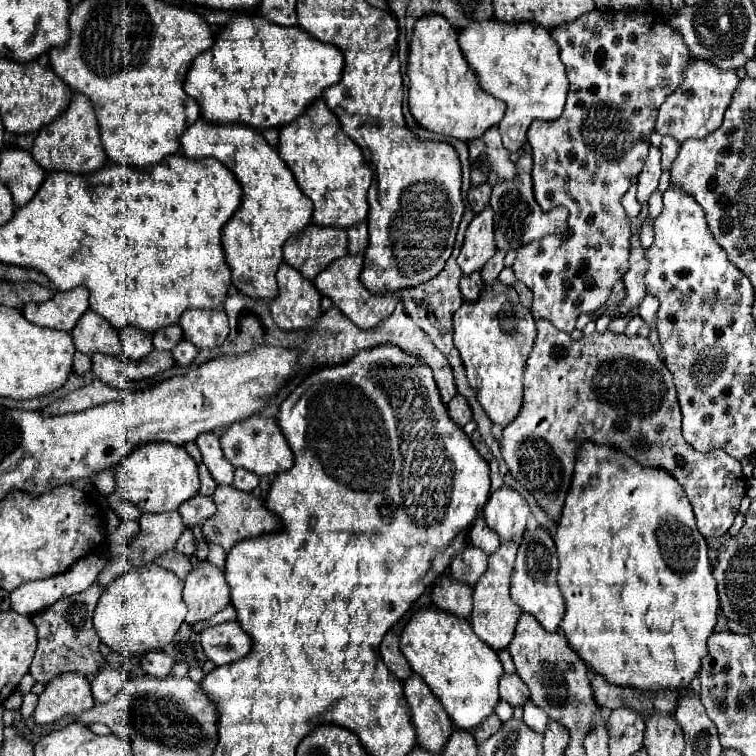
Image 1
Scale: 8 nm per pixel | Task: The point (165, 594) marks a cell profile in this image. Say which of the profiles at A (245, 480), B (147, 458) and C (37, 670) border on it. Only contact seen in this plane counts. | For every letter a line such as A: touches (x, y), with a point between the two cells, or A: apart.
A: apart
B: apart
C: touches (92, 618)

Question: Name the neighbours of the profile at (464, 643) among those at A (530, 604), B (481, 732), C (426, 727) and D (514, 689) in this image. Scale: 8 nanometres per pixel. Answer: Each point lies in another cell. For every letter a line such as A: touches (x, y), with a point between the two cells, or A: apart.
A: apart
B: touches (481, 721)
C: touches (436, 696)
D: touches (497, 686)

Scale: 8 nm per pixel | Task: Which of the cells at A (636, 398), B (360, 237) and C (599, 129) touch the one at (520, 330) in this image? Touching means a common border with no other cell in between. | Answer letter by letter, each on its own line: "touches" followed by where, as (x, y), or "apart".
A: touches (523, 375)
B: apart
C: touches (532, 314)

